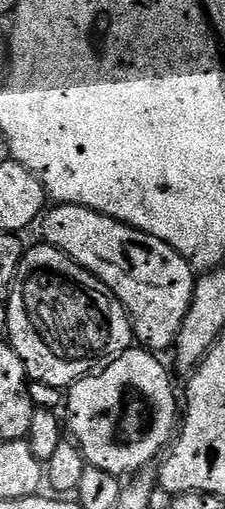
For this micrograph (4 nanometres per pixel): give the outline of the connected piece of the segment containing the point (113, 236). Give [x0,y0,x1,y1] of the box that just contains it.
[40,204,195,355]

